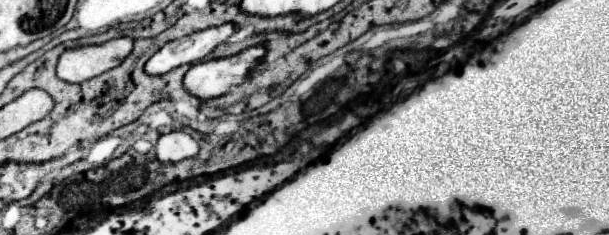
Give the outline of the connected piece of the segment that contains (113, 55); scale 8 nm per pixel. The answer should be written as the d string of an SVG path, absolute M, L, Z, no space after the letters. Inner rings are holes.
M120 37L106 41L102 45L66 49L58 59L56 73L62 81L68 83L88 81L120 65L130 55L132 47L134 47L134 39Z

